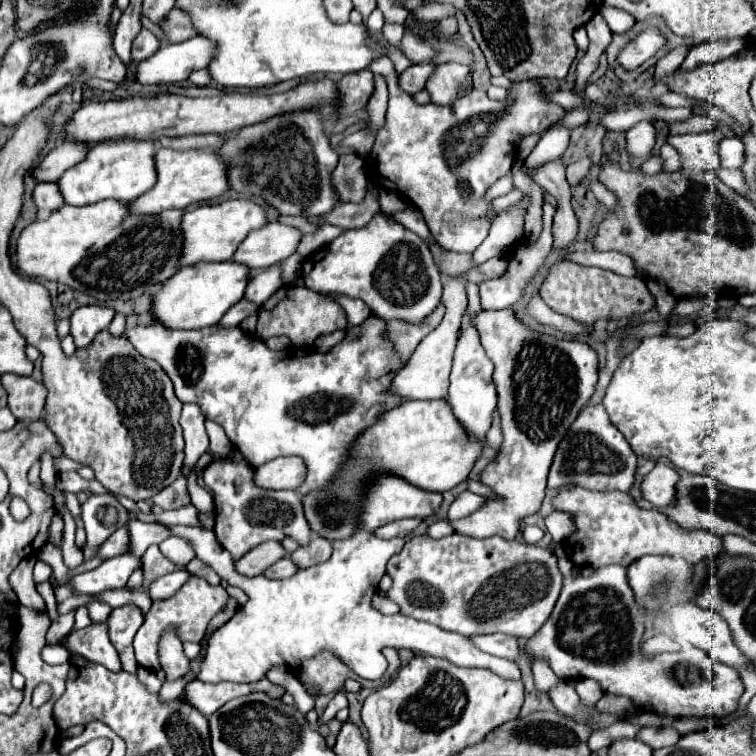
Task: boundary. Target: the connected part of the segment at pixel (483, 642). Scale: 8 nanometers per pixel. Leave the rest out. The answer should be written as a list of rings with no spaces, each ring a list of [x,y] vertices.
[[[494,633],[494,635],[474,635],[470,637],[470,641],[490,653],[490,655],[498,655],[498,657],[506,657],[506,659],[514,659],[516,655],[522,653],[518,641],[510,635],[504,635],[504,633]]]

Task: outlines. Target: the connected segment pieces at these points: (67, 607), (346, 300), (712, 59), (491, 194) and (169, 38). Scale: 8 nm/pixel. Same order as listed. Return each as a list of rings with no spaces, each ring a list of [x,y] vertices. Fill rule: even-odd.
[[[82,595],[80,597],[70,597],[64,602],[57,605],[57,613],[64,615],[70,612],[72,609],[76,610],[81,606],[85,606],[88,603],[97,600],[96,597],[91,595]]]
[[[324,293],[326,297],[338,301],[342,305],[342,309],[346,311],[348,315],[348,327],[354,327],[354,325],[360,325],[360,321],[366,321],[370,315],[370,309],[364,301],[358,301],[358,299],[350,299],[350,297],[344,297],[344,295],[336,295],[336,293]]]
[[[742,39],[706,41],[706,43],[694,45],[690,49],[690,53],[684,59],[684,63],[680,65],[680,69],[694,69],[696,65],[702,65],[702,63],[716,63],[720,59],[726,59],[726,57],[738,53],[740,49],[744,49],[744,41]]]
[[[510,173],[510,177],[502,177],[496,181],[496,183],[487,190],[485,198],[488,200],[493,200],[498,196],[507,194],[513,188],[513,177],[512,173]]]
[[[172,9],[158,23],[158,27],[160,27],[166,43],[180,43],[180,41],[186,41],[196,35],[190,25],[190,17],[186,17],[186,13],[182,13],[182,9]]]

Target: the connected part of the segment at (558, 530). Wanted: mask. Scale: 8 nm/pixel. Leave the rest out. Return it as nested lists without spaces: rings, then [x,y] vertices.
[[[552,511],[544,519],[544,523],[546,523],[546,529],[552,535],[554,543],[562,543],[574,533],[574,517],[566,511]]]

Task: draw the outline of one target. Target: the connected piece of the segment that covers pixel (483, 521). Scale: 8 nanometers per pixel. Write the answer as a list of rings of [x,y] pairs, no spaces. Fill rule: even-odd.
[[[510,309],[482,311],[480,317],[476,317],[476,325],[478,325],[482,347],[488,359],[494,363],[492,381],[498,391],[498,411],[502,417],[502,435],[504,435],[498,455],[494,457],[492,463],[486,465],[480,481],[486,487],[490,487],[498,497],[496,499],[486,497],[486,501],[482,503],[482,509],[476,509],[464,519],[450,521],[450,525],[454,527],[456,533],[468,535],[468,537],[482,539],[482,537],[498,535],[502,539],[514,539],[520,533],[520,521],[540,511],[550,461],[554,457],[558,441],[566,435],[576,415],[580,413],[580,409],[586,405],[586,401],[594,393],[594,387],[598,381],[598,357],[590,349],[588,343],[560,341],[550,335],[540,335],[528,329],[514,317]]]

